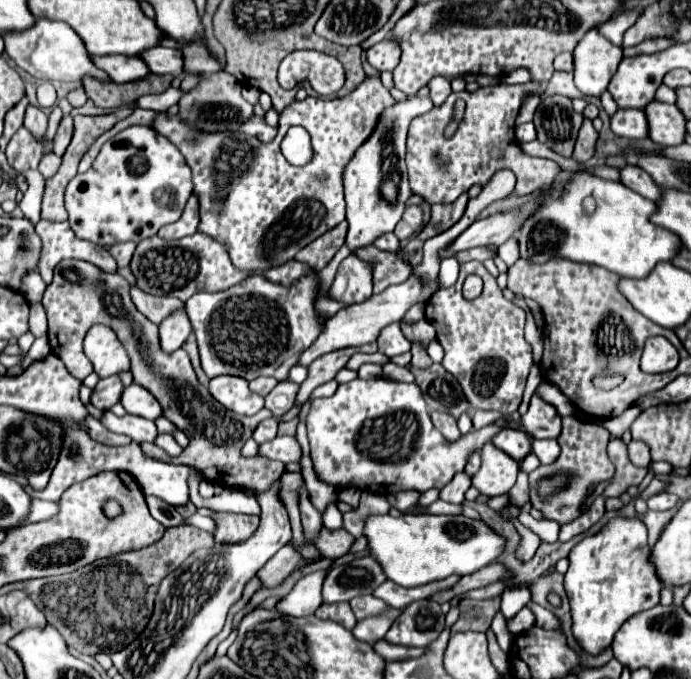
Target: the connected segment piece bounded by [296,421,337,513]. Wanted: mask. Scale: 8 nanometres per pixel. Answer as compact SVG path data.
M300 421L298 423L296 438L303 451L303 456L300 462L301 473L304 477L310 500L313 503L313 506L320 513L323 513L329 503L337 500L337 492L334 490L335 488L333 486L319 482L315 475L313 462L310 456L310 446L307 438L305 422Z

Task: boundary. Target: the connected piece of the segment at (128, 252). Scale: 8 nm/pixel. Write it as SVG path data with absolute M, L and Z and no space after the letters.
M117 243L117 245L113 245L109 251L111 251L111 255L115 257L115 261L117 261L119 267L127 267L129 261L131 261L131 257L133 257L135 243Z

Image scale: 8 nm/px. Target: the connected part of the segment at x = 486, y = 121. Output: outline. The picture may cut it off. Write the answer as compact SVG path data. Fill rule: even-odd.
M535 83L525 85L489 85L481 87L475 93L461 91L451 93L447 101L439 107L433 107L429 113L419 115L409 125L409 137L407 137L407 167L409 167L409 187L413 195L423 197L427 203L453 203L461 193L467 193L469 187L481 185L485 187L489 179L499 169L511 169L517 177L517 185L511 195L523 197L533 195L539 189L549 187L555 177L559 175L559 165L549 159L529 157L521 151L521 145L515 137L515 117L519 113L521 103L529 93L543 95L547 83L541 87L535 87ZM455 99L465 101L465 115L459 123L453 137L445 137L443 129L453 117L453 103Z

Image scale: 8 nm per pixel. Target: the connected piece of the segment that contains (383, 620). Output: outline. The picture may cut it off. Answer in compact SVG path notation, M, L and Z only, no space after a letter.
M389 607L381 615L375 615L375 617L369 617L369 619L361 619L361 621L357 621L357 625L353 629L353 635L359 641L365 641L369 645L375 645L377 641L381 641L385 637L385 633L389 631L389 627L393 625L393 621L399 615L401 615L399 609Z

